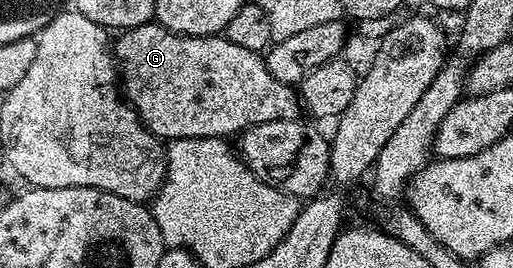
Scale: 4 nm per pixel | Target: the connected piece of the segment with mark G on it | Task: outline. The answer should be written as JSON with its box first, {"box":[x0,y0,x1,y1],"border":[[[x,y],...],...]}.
{"box":[112,21,300,141],"border":[[[157,21],[142,23],[139,27],[131,27],[123,30],[118,40],[113,40],[112,55],[120,64],[120,71],[126,74],[126,91],[124,87],[124,98],[136,114],[140,121],[148,128],[160,141],[172,139],[221,139],[223,137],[237,136],[245,129],[256,126],[258,123],[276,121],[277,119],[293,119],[300,111],[300,95],[291,84],[284,81],[276,81],[272,73],[266,67],[265,58],[259,52],[252,49],[240,49],[240,45],[232,45],[221,34],[217,35],[181,35],[179,31],[170,31]]]}

